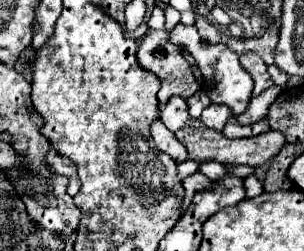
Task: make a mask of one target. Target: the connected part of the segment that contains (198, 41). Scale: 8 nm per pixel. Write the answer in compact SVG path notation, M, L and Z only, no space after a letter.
M176 25L170 33L168 33L168 39L172 39L176 45L184 47L196 61L196 65L200 67L202 71L202 77L204 77L204 91L208 93L208 97L212 99L212 103L224 103L228 105L234 115L236 113L242 113L250 101L250 95L252 95L252 77L242 69L236 53L232 53L226 45L204 45L202 43L202 37L198 35L196 27L184 27L184 25Z

